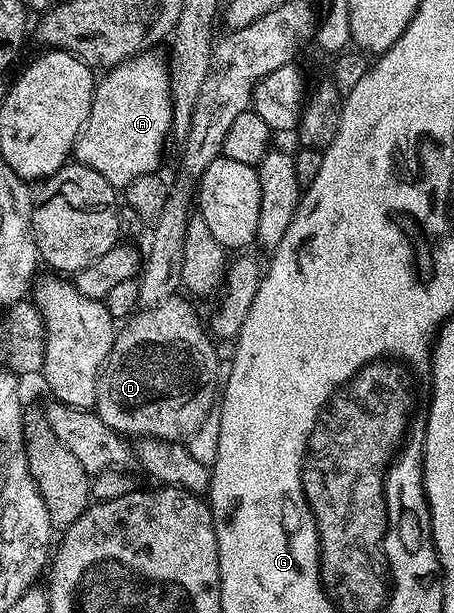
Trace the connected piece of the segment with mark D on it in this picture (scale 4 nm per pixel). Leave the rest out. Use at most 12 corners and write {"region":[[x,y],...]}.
{"region":[[181,295],[114,336],[97,417],[185,443],[219,397],[214,338]]}

